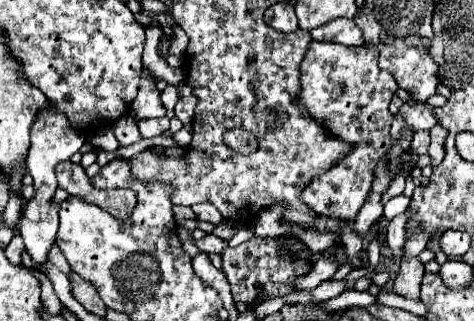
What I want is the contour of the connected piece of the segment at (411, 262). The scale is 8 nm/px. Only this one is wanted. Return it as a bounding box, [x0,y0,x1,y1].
[394,254,424,300]

